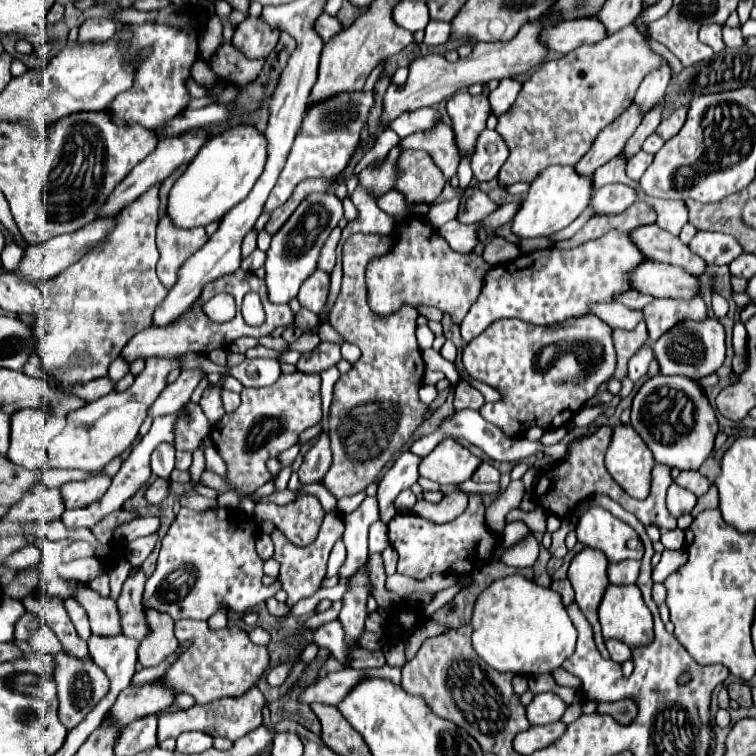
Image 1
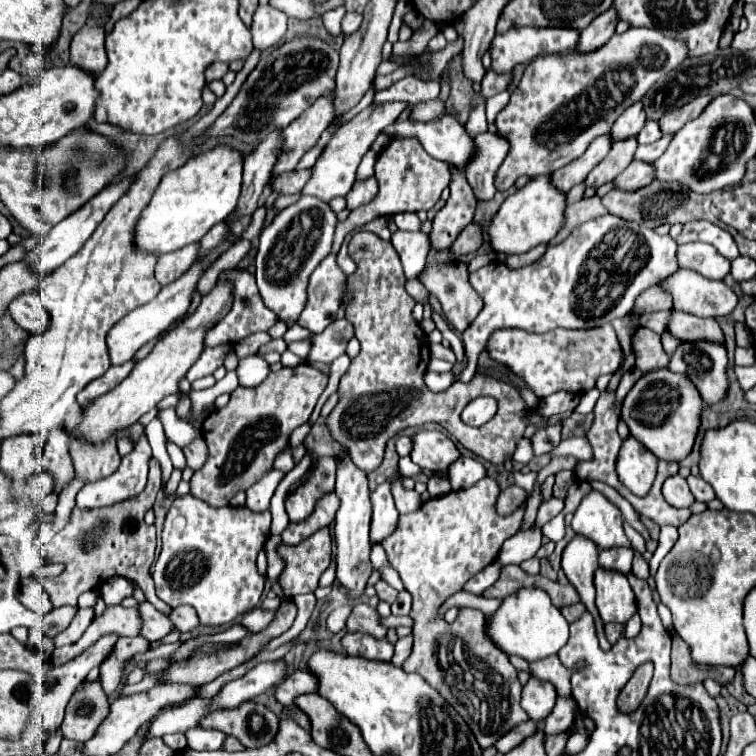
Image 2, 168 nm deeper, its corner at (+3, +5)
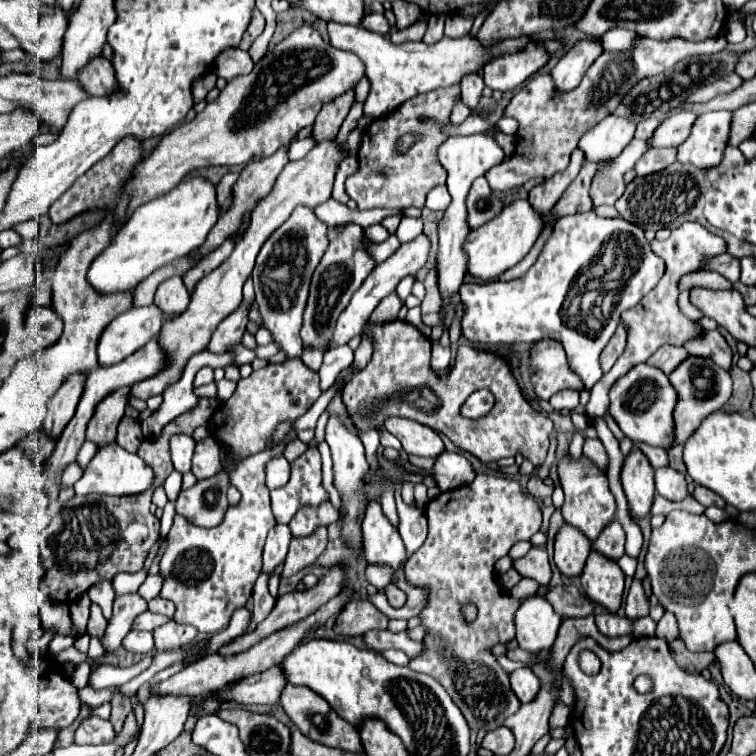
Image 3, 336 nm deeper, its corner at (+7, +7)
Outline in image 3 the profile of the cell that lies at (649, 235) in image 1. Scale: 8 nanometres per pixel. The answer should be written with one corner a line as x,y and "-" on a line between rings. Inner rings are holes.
725,252
725,254
719,254
719,256
705,258
703,264
701,264
701,270
719,272
719,274
725,276
729,282
739,280
739,260
733,258
733,256
729,256
727,252

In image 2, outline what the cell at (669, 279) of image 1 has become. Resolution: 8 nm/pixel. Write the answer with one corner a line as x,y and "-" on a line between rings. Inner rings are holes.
681,268
673,278
661,282
661,286
671,292
675,310
699,318
725,318
737,306
737,294
725,282
703,278
693,270

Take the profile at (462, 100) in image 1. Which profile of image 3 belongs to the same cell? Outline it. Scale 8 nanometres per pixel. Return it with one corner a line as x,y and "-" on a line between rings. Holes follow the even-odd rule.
527,46
517,54
505,54
497,60
491,60
483,68
485,84
491,90
507,92
515,90
523,80
527,80
533,72
537,72
549,58
549,52
543,48

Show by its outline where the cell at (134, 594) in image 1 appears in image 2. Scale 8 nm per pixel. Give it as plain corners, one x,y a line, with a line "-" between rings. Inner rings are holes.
141,602
139,612
141,612
141,618
145,618
145,626
141,628
141,636
145,636
147,640
157,642
157,640
163,640
167,634
173,632
175,626
169,622
169,618
165,614
155,610
153,604

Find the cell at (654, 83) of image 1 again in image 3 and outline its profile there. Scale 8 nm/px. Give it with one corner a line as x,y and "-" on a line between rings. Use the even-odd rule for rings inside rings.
611,114
605,120
601,120
595,128
585,132
585,136
579,142
579,148
585,152
585,160
591,160
591,162
599,162
599,160
605,160
605,158
617,158
621,154
621,150
631,142
633,132
635,132
633,120
625,120
623,116

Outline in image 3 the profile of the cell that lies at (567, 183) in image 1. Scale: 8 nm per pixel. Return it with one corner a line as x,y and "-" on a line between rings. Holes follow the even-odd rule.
513,200
511,204
507,204
499,216
495,216
493,220
489,220
483,226
469,232
469,236
465,240
465,250
469,254
467,272
481,282
497,280
497,276
501,272
505,272
507,268
521,262
525,258
525,254
531,250
531,246
535,244
537,236
543,230
543,222
545,222
543,218
545,216
539,214
529,204
529,200

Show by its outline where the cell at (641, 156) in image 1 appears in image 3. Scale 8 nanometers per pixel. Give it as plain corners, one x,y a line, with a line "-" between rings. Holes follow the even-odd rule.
691,112
671,116
669,120
661,122
661,126
647,140
647,146
649,148
669,148
669,146
681,144
689,136
689,128
695,122
695,118
697,116

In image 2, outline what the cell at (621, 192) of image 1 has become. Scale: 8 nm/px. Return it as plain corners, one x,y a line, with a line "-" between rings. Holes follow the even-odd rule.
633,160
625,172
619,174
619,178
615,178
617,188
623,190
637,190
641,186
647,186
655,180
655,168
649,162
641,162
641,160

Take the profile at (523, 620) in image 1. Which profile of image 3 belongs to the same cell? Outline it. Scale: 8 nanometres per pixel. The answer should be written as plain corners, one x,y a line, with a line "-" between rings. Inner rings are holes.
531,596
523,600
515,612
515,628
519,648
537,654
549,650
557,638
561,616
543,596

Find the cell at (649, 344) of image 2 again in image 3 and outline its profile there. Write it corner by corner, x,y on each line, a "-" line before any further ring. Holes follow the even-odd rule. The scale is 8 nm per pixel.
663,344
647,362
649,366
655,366
659,370
663,370
665,374
669,374
673,368
677,368
685,358
689,356
689,352
681,346
671,346
671,344

